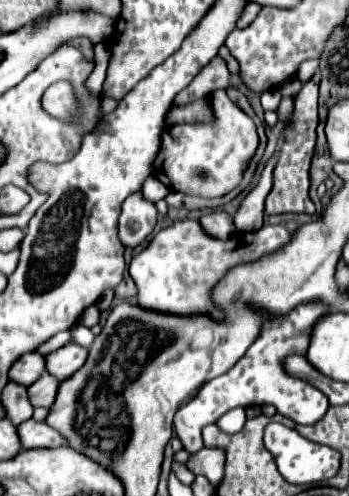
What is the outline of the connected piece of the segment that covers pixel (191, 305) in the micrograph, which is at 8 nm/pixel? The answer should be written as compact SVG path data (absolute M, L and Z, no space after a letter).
M192 219L176 221L170 227L164 227L160 233L156 233L154 239L148 243L148 247L144 251L140 251L130 263L130 275L138 287L138 303L146 309L156 309L156 311L170 311L170 313L184 313L184 315L208 311L218 317L218 313L210 301L210 289L222 279L222 275L230 267L248 263L248 261L256 261L264 253L272 253L288 241L290 241L290 233L282 225L266 225L254 233L234 233L228 241L220 241L220 239L208 237L202 231L202 227L198 225L198 221L192 221Z

